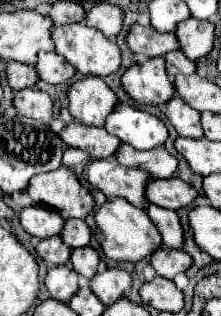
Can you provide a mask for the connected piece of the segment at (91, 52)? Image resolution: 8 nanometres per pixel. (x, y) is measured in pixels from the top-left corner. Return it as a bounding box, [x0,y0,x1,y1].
[52,23,122,77]

